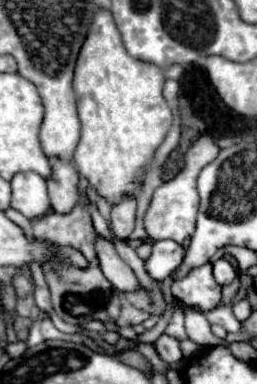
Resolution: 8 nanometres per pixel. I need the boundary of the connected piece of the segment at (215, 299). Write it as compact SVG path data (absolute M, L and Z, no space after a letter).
M211 263L195 267L185 277L177 279L171 285L171 293L175 299L181 299L185 305L197 307L199 311L215 309L221 301L221 285L213 279Z

